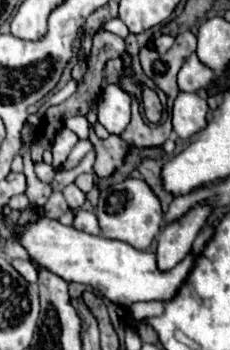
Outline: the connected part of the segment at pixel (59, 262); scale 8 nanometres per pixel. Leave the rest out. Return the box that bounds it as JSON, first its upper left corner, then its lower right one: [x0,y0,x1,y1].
[18,218,194,306]

